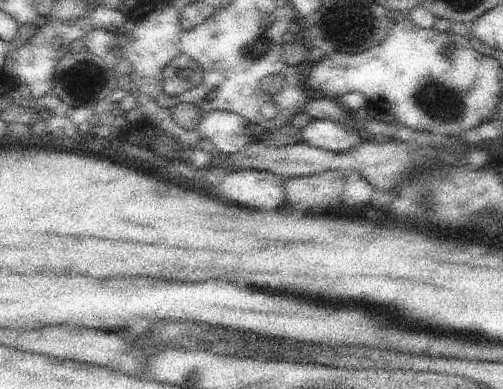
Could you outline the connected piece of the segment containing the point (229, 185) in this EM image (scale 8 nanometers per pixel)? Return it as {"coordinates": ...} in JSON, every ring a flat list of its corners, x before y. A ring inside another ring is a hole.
{"coordinates":[[232,171,216,189,224,201,256,207,260,211,276,209,286,201,284,179,266,171]]}

